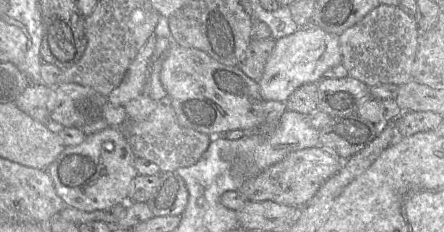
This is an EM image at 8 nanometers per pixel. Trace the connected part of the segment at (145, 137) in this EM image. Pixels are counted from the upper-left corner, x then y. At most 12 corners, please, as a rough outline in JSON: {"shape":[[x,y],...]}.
{"shape":[[170,96],[124,132],[161,173],[196,164],[213,139],[181,126]]}

